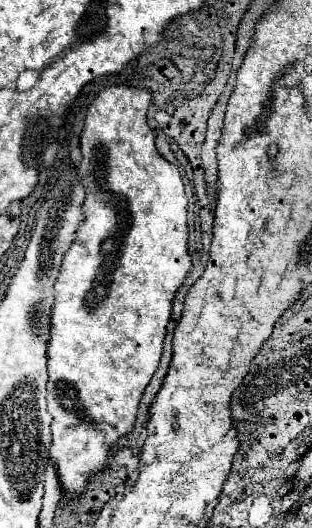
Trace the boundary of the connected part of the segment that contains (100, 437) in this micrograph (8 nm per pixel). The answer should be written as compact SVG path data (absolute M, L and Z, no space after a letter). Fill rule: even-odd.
M109 87L101 91L95 101L87 109L85 117L85 127L81 133L81 153L83 161L79 167L79 177L81 185L85 187L85 201L83 201L83 223L77 229L77 237L67 249L67 255L63 255L63 263L59 269L59 277L55 281L55 303L51 311L51 331L49 331L49 341L47 341L47 373L49 373L49 383L47 383L47 405L49 413L53 415L51 423L51 447L49 447L49 457L55 461L59 481L63 485L63 491L69 497L79 495L85 485L87 477L95 469L103 469L107 465L107 455L109 449L117 443L121 435L127 435L133 429L135 415L137 415L137 405L141 401L143 389L151 381L153 373L157 371L161 353L163 353L163 339L165 339L165 329L171 319L171 301L181 285L183 277L191 269L191 259L187 253L187 197L185 197L185 187L181 181L181 175L173 163L163 159L155 147L155 133L149 129L145 113L151 105L151 95L145 89L129 89L129 87Z

